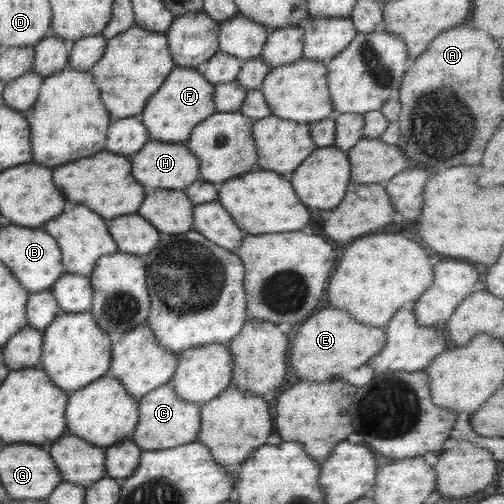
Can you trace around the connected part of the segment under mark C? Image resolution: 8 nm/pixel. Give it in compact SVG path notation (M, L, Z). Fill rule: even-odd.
M158 386L139 401L138 424L130 440L143 451L164 450L194 442L201 429L200 408L200 405L181 399L172 386Z

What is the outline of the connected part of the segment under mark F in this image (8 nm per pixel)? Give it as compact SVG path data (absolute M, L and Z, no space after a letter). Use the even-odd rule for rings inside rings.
M175 66L163 85L150 97L142 112L142 122L152 141L183 144L192 129L205 118L217 112L214 102L215 84L208 82L201 69Z

